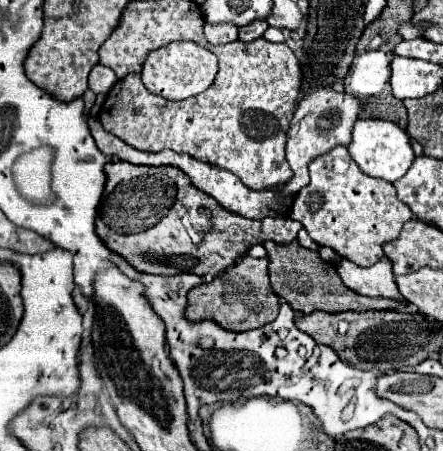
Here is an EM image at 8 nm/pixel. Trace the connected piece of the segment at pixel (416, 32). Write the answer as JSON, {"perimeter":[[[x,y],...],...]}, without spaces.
{"perimeter":[[[412,21],[400,25],[400,35],[402,35],[404,39],[416,39],[416,37],[422,35],[422,31],[424,31],[424,27],[422,27],[422,25],[414,25]]]}

